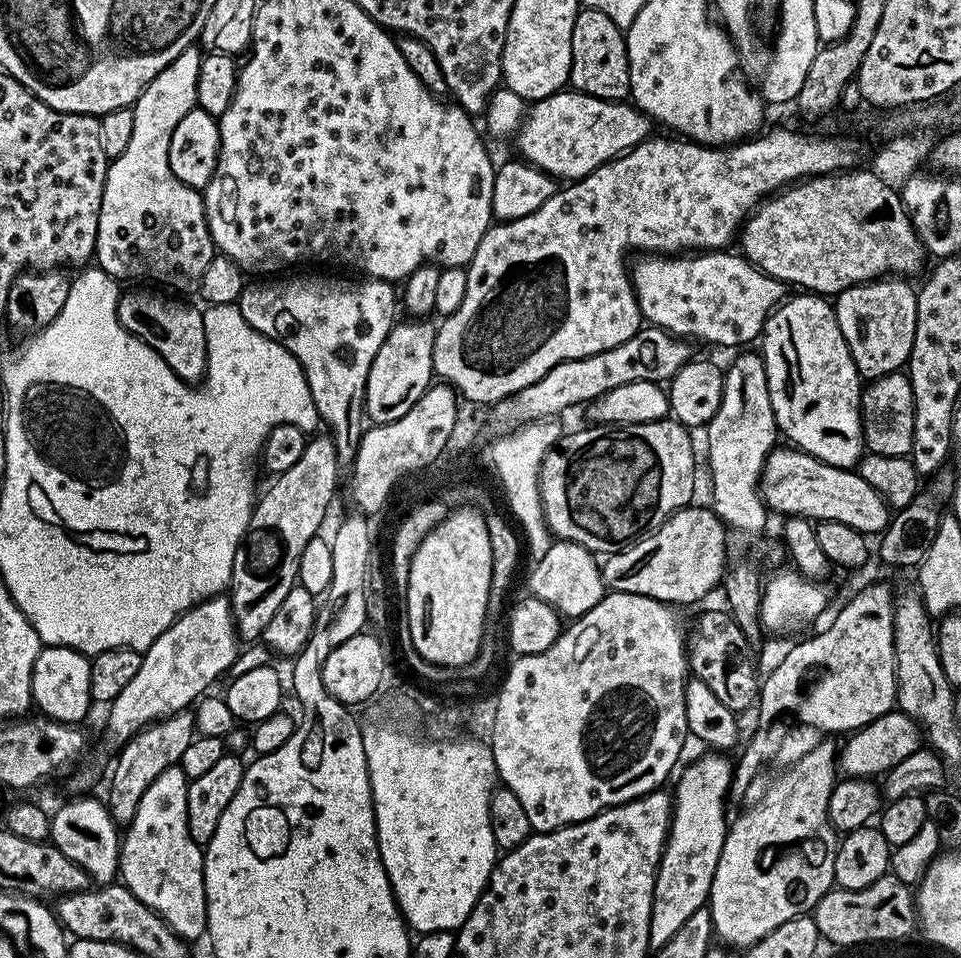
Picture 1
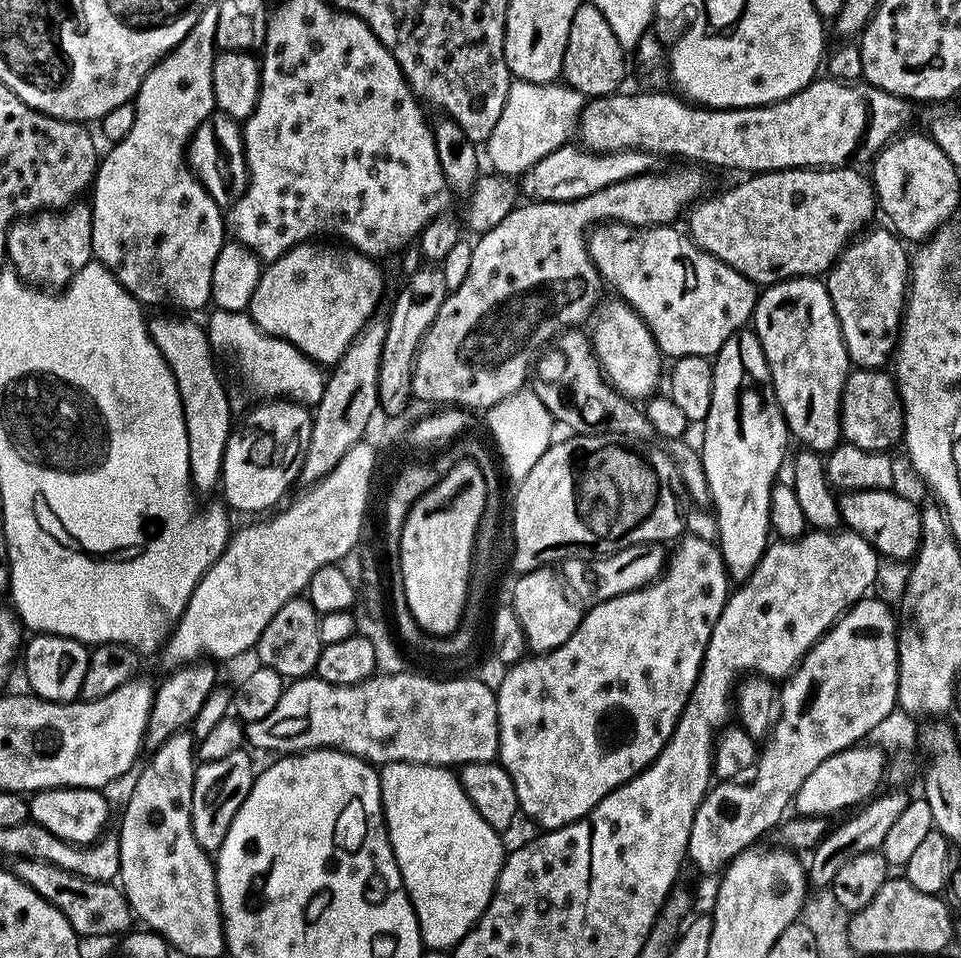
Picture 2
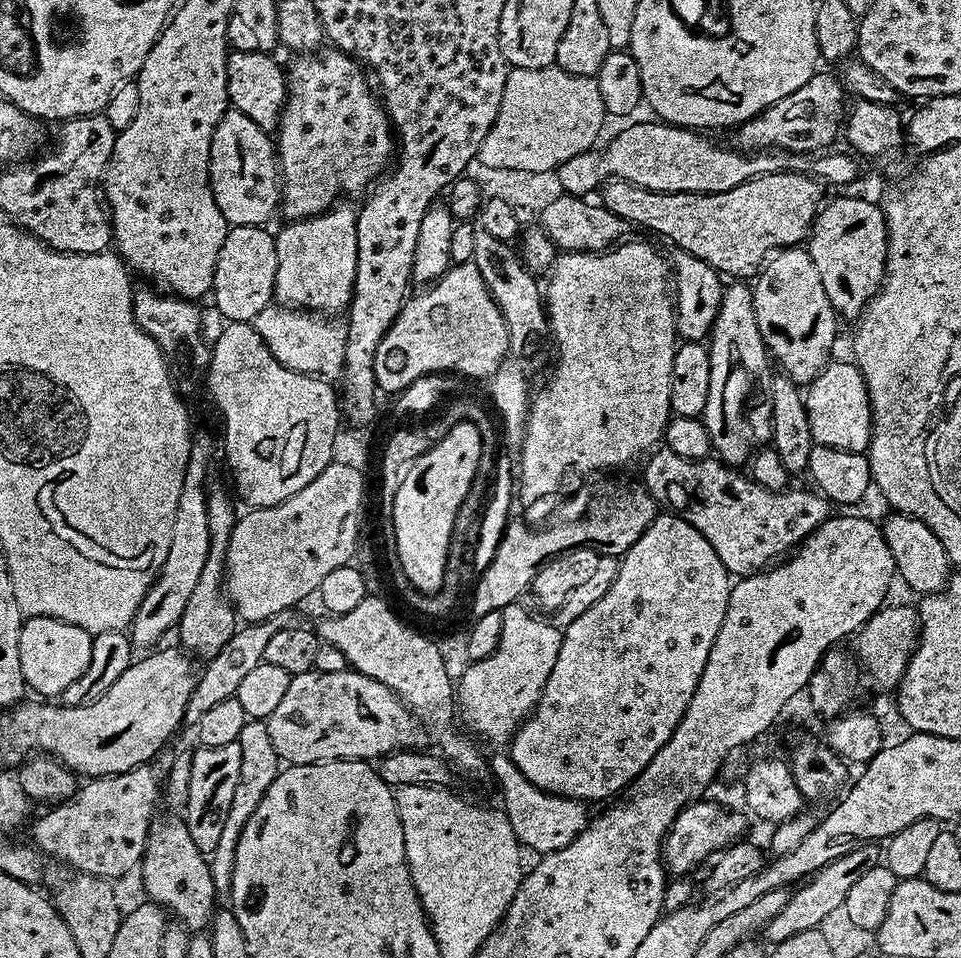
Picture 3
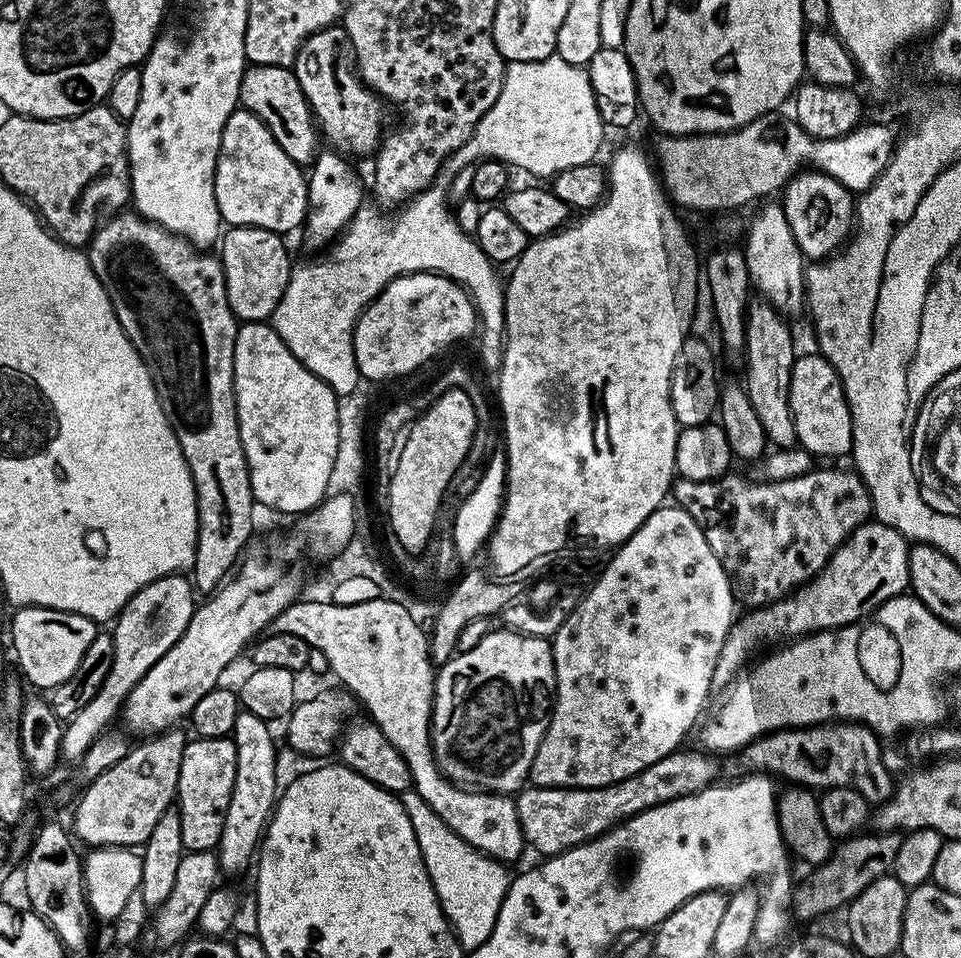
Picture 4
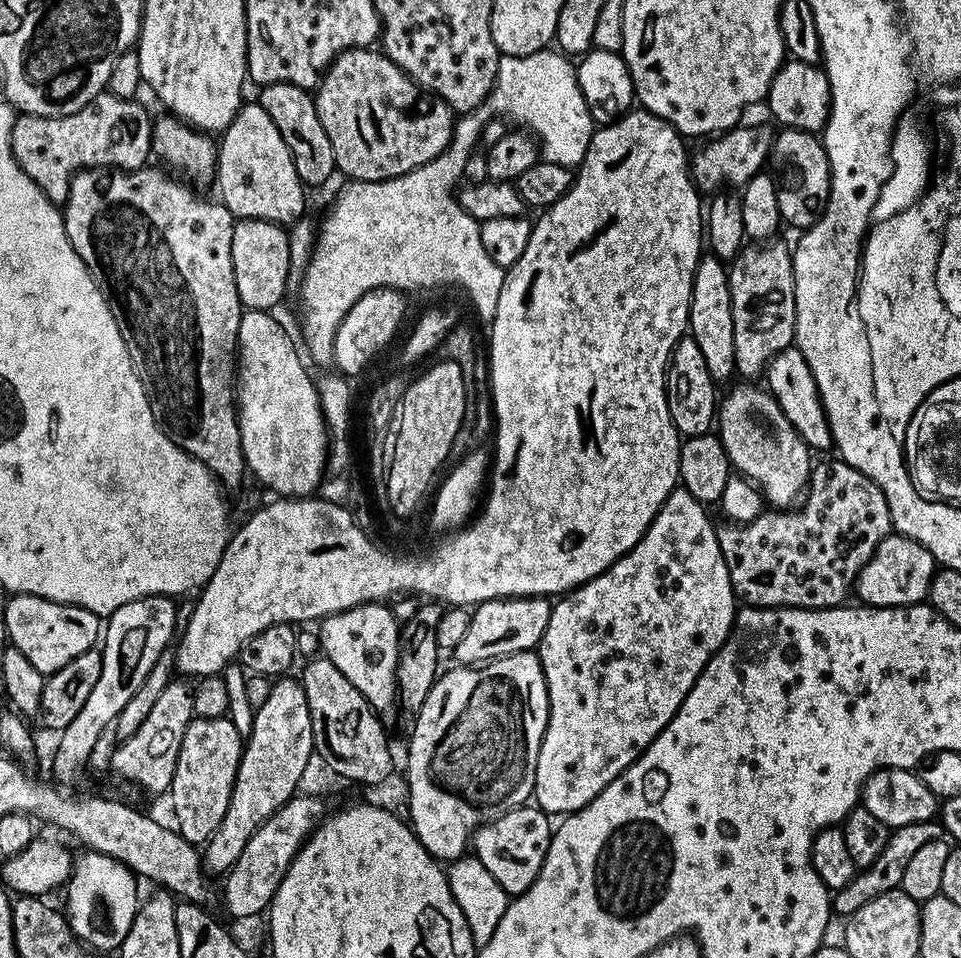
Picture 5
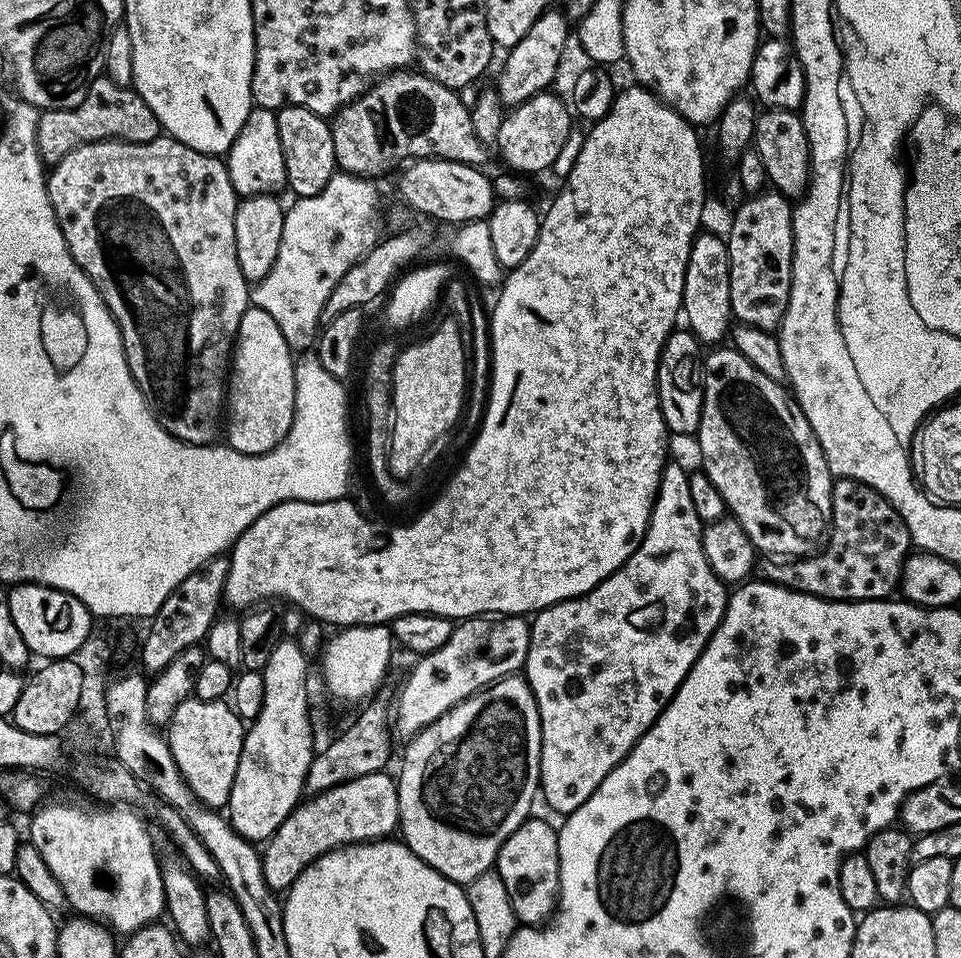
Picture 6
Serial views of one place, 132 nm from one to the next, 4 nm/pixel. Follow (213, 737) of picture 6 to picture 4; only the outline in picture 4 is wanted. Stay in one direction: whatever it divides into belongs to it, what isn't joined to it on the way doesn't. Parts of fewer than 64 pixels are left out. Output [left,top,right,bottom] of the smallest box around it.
[175,737,235,852]

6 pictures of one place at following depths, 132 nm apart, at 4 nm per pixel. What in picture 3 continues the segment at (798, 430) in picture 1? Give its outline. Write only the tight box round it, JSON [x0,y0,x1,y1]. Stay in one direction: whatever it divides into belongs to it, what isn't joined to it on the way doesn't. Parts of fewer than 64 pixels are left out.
[752,246,838,386]

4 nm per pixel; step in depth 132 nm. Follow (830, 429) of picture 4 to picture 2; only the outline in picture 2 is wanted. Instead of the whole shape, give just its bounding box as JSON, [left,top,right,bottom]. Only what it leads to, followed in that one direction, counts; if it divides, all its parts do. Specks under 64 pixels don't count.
[840,368,904,452]

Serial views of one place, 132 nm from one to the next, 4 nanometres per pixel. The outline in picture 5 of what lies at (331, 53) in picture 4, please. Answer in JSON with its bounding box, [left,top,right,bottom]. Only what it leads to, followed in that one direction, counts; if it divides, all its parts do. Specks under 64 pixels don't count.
[314,46,454,181]

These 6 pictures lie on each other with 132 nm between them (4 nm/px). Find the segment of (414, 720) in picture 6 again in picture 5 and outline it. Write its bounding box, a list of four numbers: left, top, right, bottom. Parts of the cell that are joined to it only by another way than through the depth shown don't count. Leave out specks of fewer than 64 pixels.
[454,596,553,666]

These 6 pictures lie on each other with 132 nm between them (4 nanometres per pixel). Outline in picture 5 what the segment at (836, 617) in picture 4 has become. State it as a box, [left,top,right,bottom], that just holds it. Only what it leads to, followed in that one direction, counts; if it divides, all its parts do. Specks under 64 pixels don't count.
[854,534,938,608]

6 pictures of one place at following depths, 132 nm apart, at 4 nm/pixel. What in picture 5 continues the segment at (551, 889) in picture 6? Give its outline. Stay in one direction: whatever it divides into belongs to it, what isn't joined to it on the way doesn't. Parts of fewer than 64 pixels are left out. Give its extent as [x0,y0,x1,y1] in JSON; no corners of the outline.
[470,806,554,897]

